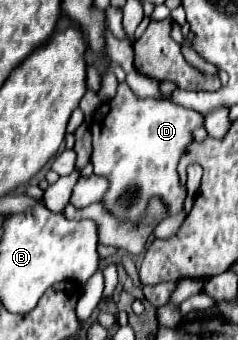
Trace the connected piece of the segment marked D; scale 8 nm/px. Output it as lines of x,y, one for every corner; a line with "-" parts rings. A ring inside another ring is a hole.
121,83
115,99
103,103
91,123
93,171
109,181
109,189
101,199
103,207
119,221
139,223
149,201
159,197
167,207
167,215
177,215
187,195
179,185
177,163
187,143
193,141
191,131
199,125
203,125
201,113
165,99
137,97
127,83

